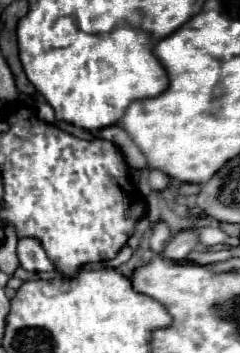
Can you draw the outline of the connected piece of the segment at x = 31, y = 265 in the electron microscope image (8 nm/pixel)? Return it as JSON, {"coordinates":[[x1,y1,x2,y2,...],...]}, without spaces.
{"coordinates":[[20,237,18,239,18,259,20,265,28,271,54,271,54,265,46,257,40,241,36,237]]}

